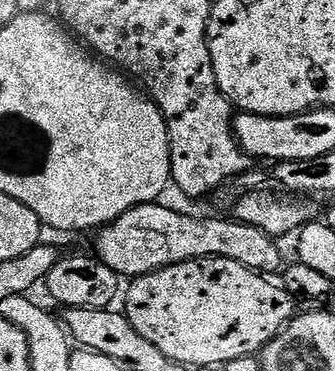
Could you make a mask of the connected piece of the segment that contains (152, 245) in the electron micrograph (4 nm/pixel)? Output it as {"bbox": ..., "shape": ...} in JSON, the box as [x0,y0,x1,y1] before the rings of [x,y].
{"bbox":[94,201,284,280],"shape":[[[158,201],[146,202],[143,206],[126,210],[120,218],[107,223],[94,235],[94,257],[105,264],[105,268],[113,268],[120,279],[134,280],[166,266],[198,258],[237,260],[237,264],[245,264],[245,268],[256,270],[264,276],[278,275],[284,269],[283,254],[275,243],[278,241],[261,228],[236,222],[231,216],[194,218],[171,206],[159,205],[163,204]]]}

